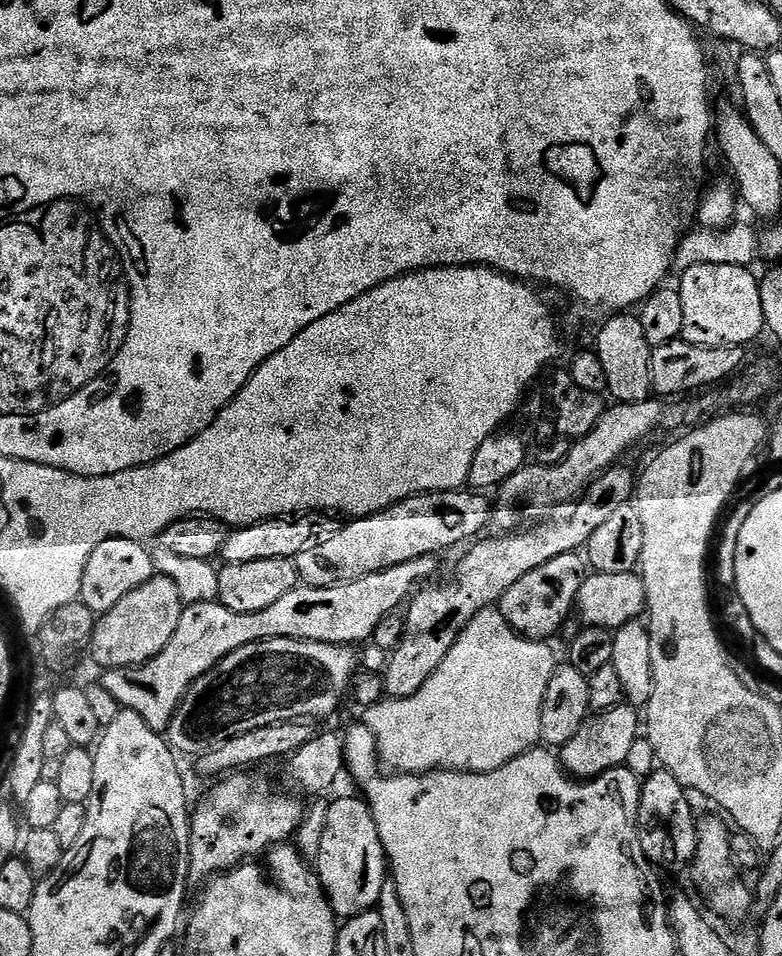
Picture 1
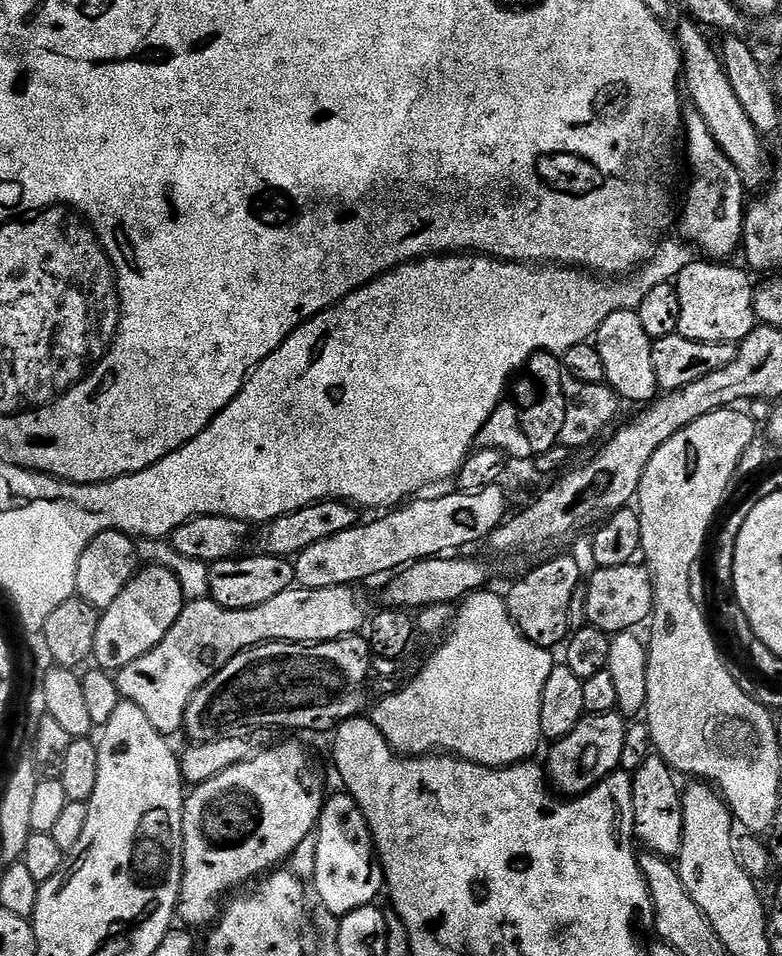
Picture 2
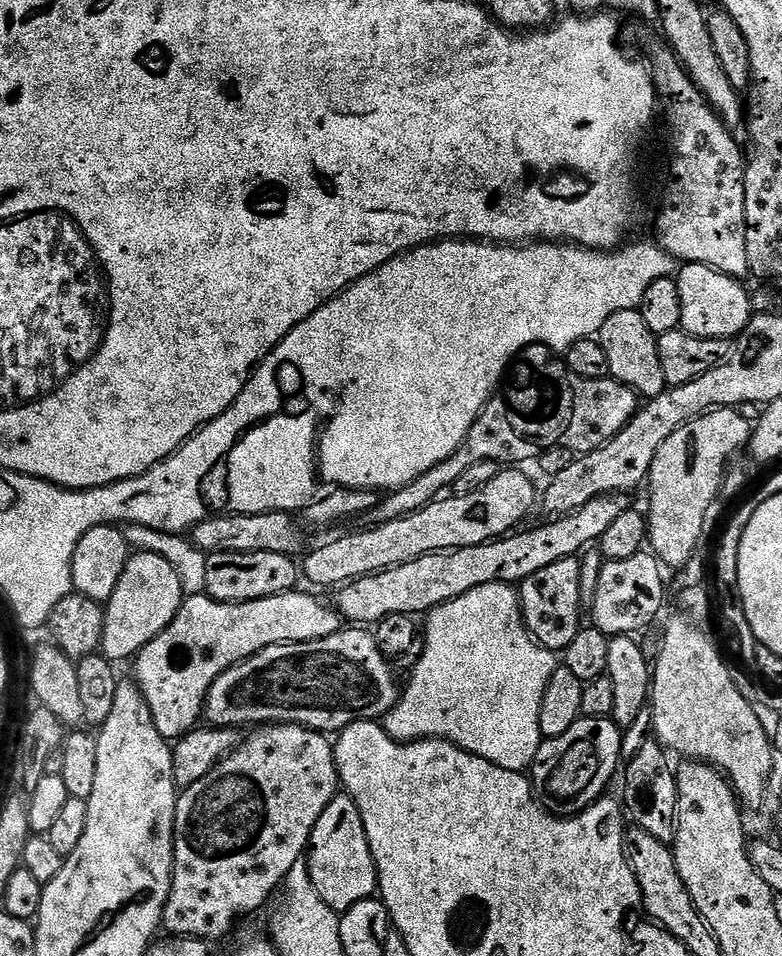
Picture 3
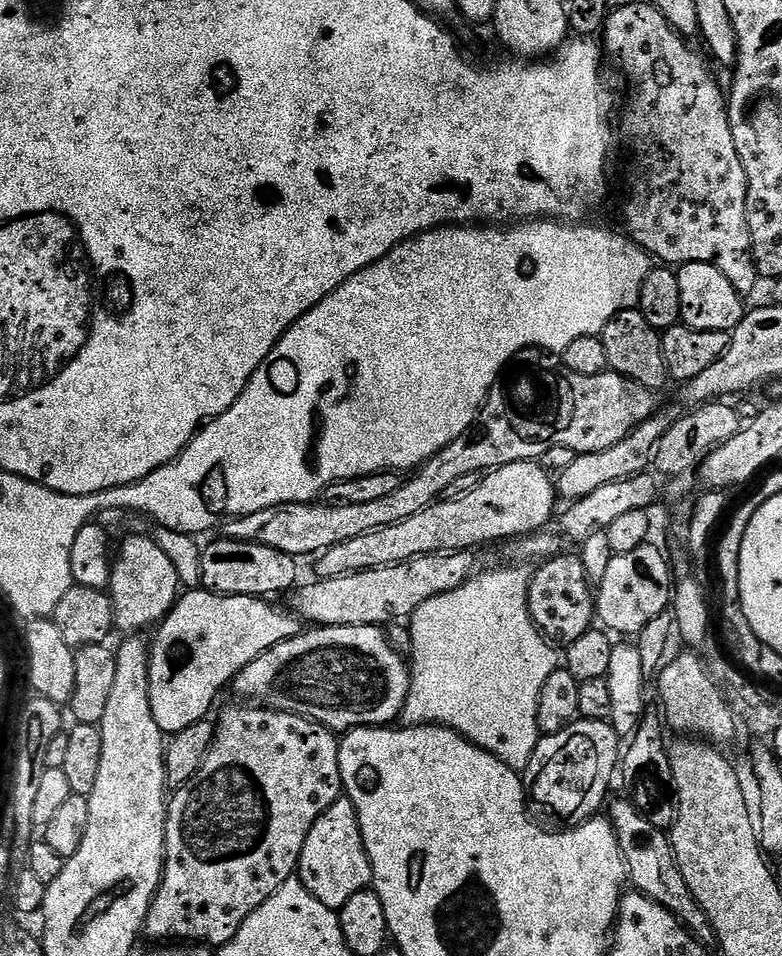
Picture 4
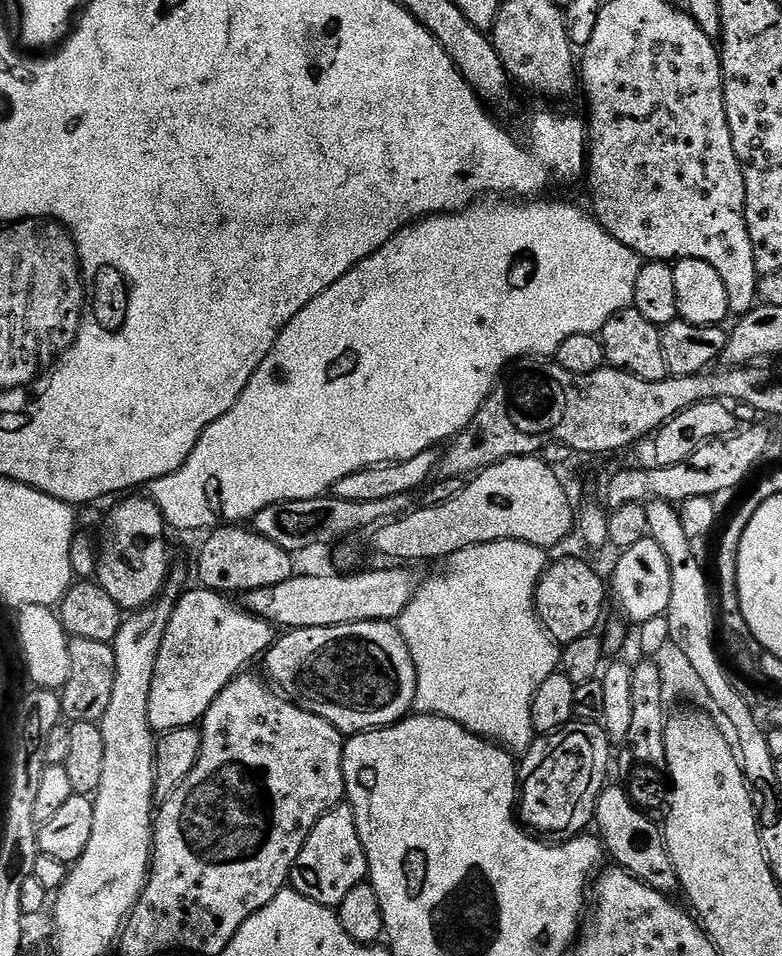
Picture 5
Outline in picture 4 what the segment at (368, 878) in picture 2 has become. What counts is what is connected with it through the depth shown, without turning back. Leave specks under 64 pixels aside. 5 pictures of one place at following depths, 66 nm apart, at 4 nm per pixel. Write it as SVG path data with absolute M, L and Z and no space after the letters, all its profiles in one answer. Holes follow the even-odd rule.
M347 798L335 800L314 822L298 865L298 879L322 902L322 906L339 910L354 898L354 894L365 891L372 883L372 867L362 842L362 830L354 802Z

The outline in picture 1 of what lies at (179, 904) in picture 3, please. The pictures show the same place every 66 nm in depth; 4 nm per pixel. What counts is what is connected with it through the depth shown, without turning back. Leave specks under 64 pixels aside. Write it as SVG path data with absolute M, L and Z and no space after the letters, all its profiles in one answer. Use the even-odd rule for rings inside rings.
M232 774L213 783L216 785L212 792L205 794L197 808L195 805L190 816L192 861L188 867L193 881L204 882L221 872L231 872L249 858L263 857L269 850L295 837L304 818L305 805L288 796L275 796L266 777L252 775L256 774Z

